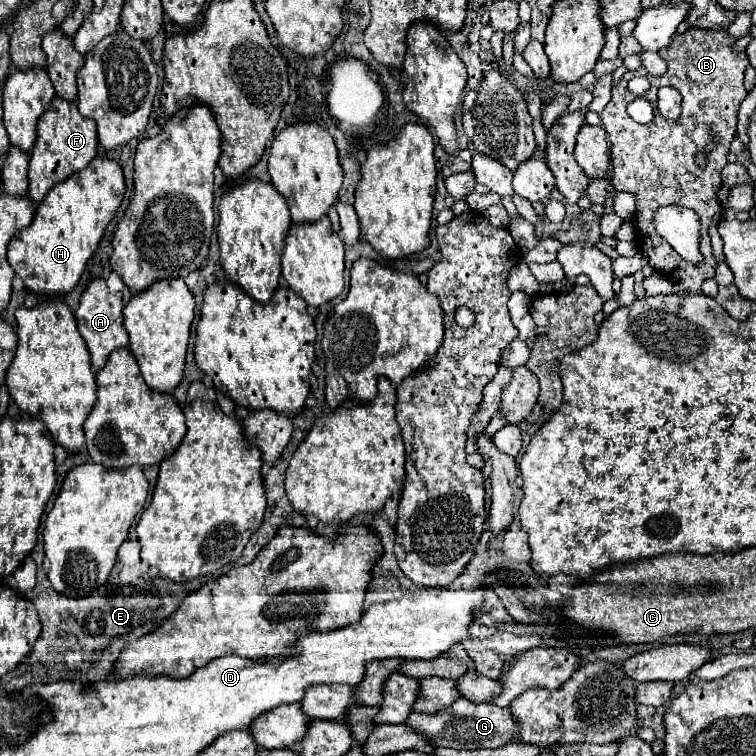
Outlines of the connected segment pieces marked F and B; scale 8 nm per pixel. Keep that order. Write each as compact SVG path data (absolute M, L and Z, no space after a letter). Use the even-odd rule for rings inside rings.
M55 97L55 101L47 109L45 117L41 117L37 127L37 141L29 161L29 197L41 203L53 185L85 169L97 157L97 147L99 139L97 139L95 121L81 117L75 103Z
M691 27L683 35L675 35L671 39L671 43L665 49L659 51L661 57L667 61L665 75L651 77L649 73L639 73L639 71L625 73L621 83L613 89L611 101L601 111L601 121L603 121L603 127L605 127L609 143L611 143L613 185L615 185L617 191L629 191L629 193L637 195L637 213L635 213L635 219L637 219L637 229L635 229L637 231L637 243L639 243L641 251L649 257L649 263L651 263L653 269L667 273L671 281L677 281L681 291L689 291L689 293L691 291L699 291L701 283L715 275L715 265L717 265L713 261L713 253L711 253L709 227L719 223L719 219L723 215L723 207L721 207L721 203L717 199L717 191L721 189L721 169L727 165L727 155L731 151L731 141L735 137L739 105L747 97L747 89L743 87L743 73L745 73L745 67L749 65L749 57L747 57L747 51L743 51L743 53L735 51L733 49L735 43L737 43L737 39L729 37L729 33L725 29L697 29L697 27ZM637 73L645 75L649 79L649 83L651 83L649 91L645 91L643 97L647 101L651 101L655 117L647 125L641 125L641 123L633 121L629 117L629 113L627 113L627 103L633 101L633 97L635 97L635 93L631 93L627 89L627 83ZM663 85L675 87L681 93L681 97L683 97L679 119L665 119L659 113L659 109L657 109L657 89L663 87ZM709 133L715 133L717 137L721 137L721 143L711 153L707 153L707 163L705 163L705 167L701 167L701 165L697 165L695 159L697 159L697 153L705 153L705 147L709 143ZM661 205L691 207L691 209L695 209L699 213L699 217L701 217L701 245L699 245L699 251L703 253L703 261L699 265L687 263L683 257L679 257L679 253L655 231L655 227L651 223L651 213L657 207L661 207Z

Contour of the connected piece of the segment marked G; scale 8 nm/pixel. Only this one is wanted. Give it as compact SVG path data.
M465 697L457 699L455 705L443 709L439 715L421 715L411 713L407 725L413 725L417 731L423 731L435 745L453 747L453 749L497 749L509 743L521 743L519 725L509 707L497 707L495 703L473 703Z

